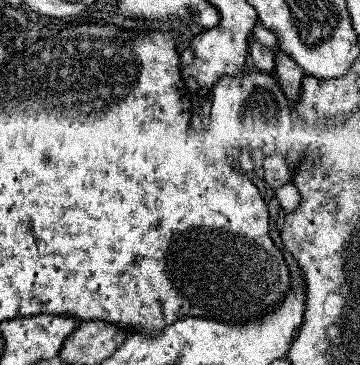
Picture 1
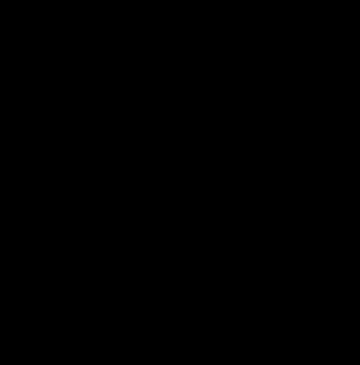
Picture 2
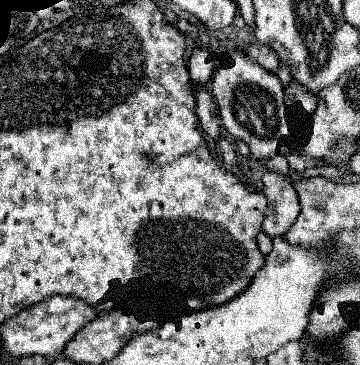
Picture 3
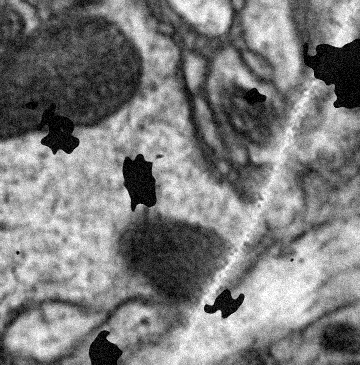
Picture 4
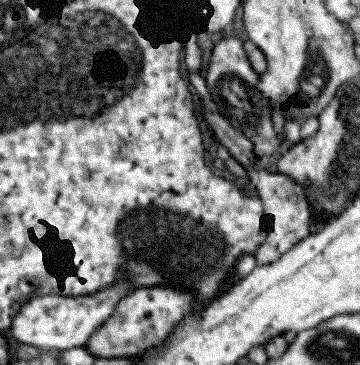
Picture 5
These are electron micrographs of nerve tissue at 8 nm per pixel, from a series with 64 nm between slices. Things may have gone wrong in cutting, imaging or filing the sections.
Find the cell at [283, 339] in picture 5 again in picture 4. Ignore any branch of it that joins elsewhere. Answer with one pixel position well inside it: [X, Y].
[283, 351]

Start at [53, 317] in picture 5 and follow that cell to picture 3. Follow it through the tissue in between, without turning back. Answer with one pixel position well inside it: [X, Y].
[43, 331]

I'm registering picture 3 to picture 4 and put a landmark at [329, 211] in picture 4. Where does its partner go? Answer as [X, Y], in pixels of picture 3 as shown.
[326, 218]

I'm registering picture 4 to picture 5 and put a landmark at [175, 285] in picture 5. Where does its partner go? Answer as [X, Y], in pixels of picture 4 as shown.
[172, 292]

